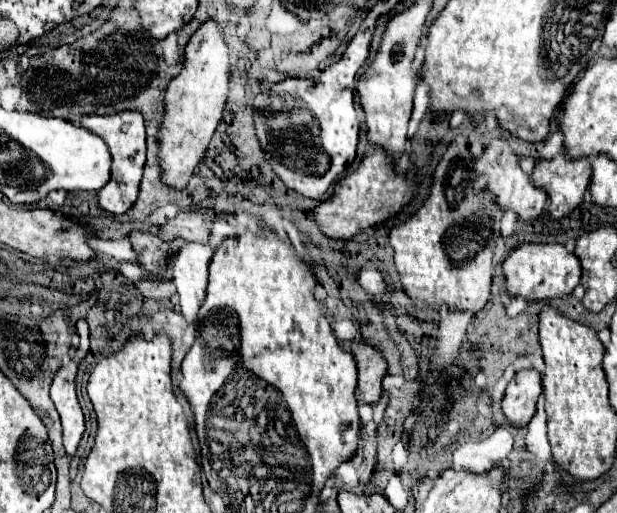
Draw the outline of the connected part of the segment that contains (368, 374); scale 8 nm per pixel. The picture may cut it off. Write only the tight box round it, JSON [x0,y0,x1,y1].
[342,341,386,405]

